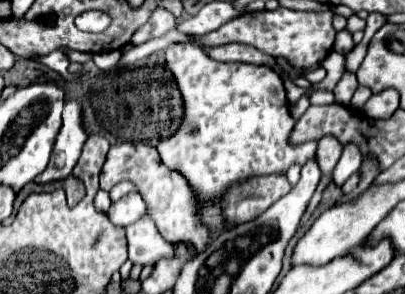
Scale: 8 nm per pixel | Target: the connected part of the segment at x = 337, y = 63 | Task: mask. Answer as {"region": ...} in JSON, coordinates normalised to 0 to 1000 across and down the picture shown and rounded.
{"region":[[[817,173],[817,180],[812,180],[812,201],[802,201],[793,221],[807,235],[807,262],[790,282],[768,289],[768,296],[822,310],[827,282],[842,269],[842,255],[847,255],[847,241],[852,241],[852,194],[847,194],[847,180]]]}

